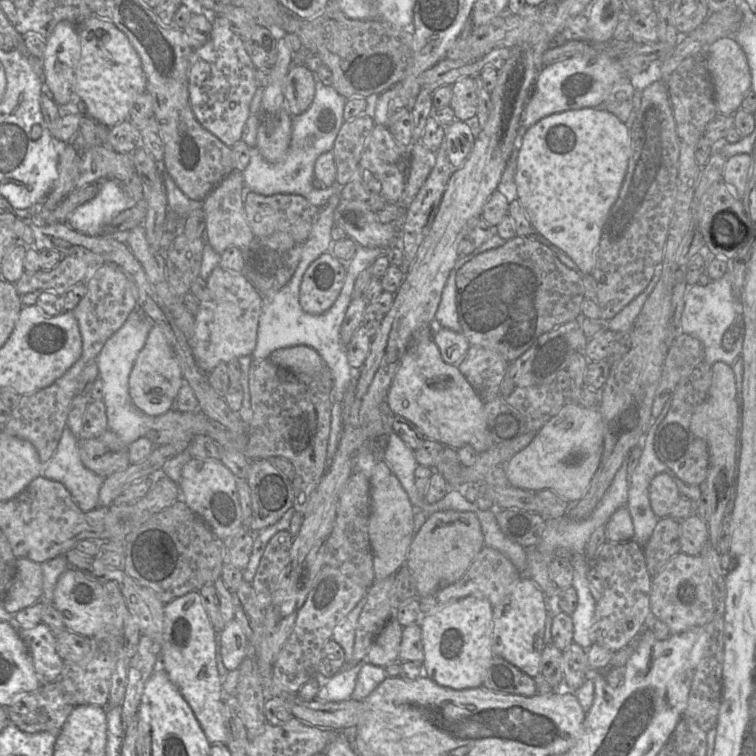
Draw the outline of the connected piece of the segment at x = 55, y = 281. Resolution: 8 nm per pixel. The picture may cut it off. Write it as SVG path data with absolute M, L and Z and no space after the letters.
M67 255L51 270L24 271L15 287L20 295L34 291L52 291L63 295L77 283L87 282L100 266Z

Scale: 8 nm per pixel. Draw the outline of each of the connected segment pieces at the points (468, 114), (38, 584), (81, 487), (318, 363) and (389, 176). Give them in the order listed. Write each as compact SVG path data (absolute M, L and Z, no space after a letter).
M463 77L452 85L450 106L455 119L471 123L478 111L478 99L474 77Z
M27 558L16 561L16 573L2 606L11 614L41 601L43 596L43 572L41 564Z
M72 431L63 433L57 449L41 476L60 482L83 512L99 507L99 492L106 478L86 468L81 461L78 441Z
M307 345L291 346L271 353L269 360L294 375L310 375L332 390L332 375L319 353Z
M375 124L364 146L358 170L368 187L388 203L400 203L409 176L410 148L401 146L385 126Z

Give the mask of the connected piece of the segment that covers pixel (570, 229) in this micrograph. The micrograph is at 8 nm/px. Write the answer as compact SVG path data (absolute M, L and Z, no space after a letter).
M597 107L549 115L524 134L515 174L517 198L532 227L569 256L581 275L592 274L602 230L619 197L630 155L630 129L614 114Z

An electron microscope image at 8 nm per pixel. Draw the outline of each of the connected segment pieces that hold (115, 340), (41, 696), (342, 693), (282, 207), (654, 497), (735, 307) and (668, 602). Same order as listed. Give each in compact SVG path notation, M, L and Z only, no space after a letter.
M136 307L121 328L106 341L96 359L99 379L103 382L103 401L106 406L108 429L116 433L127 446L147 434L148 415L134 405L129 392L129 378L152 326L152 321L142 309Z
M59 679L42 683L35 691L15 697L6 707L8 718L21 731L26 733L50 732L59 734L74 706L74 696L66 691Z
M364 660L349 669L342 669L331 678L317 676L320 689L316 695L316 700L320 702L341 702L352 697L356 686L358 674L365 663Z
M246 191L244 195L244 209L247 221L256 238L268 237L275 232L285 232L302 244L308 239L319 212L318 207L301 195L275 194L264 196L252 191Z
M666 473L657 474L650 483L651 508L658 518L669 517L670 510L680 495L675 481Z
M726 272L717 280L710 280L703 274L697 284L688 287L684 295L685 305L681 316L681 330L700 340L704 346L704 361L711 366L722 361L730 365L734 371L736 379L736 396L740 407L740 419L742 409L742 385L744 362L741 357L744 336L739 336L734 348L726 351L722 347L722 337L728 328L735 321L740 312L740 301L737 301L732 288L731 272Z
M679 552L652 578L651 618L657 618L670 628L672 634L680 634L711 621L715 614L713 582L706 562L701 556Z

